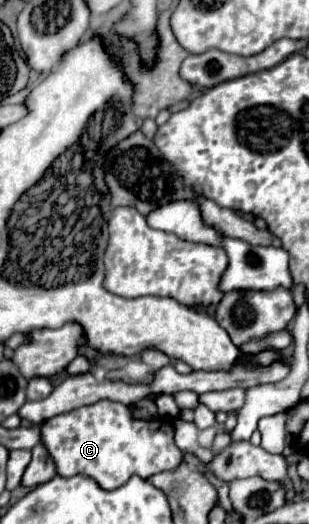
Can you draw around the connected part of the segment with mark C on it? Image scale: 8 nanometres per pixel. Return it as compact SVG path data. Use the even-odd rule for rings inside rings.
M96 401L92 405L78 407L68 413L60 413L40 427L40 443L52 457L56 465L56 473L60 477L74 477L74 475L88 475L92 477L102 489L112 491L122 487L132 475L140 479L150 479L162 471L172 471L184 461L184 453L174 443L174 419L170 417L156 417L156 421L136 419L132 409L124 403L116 401Z

